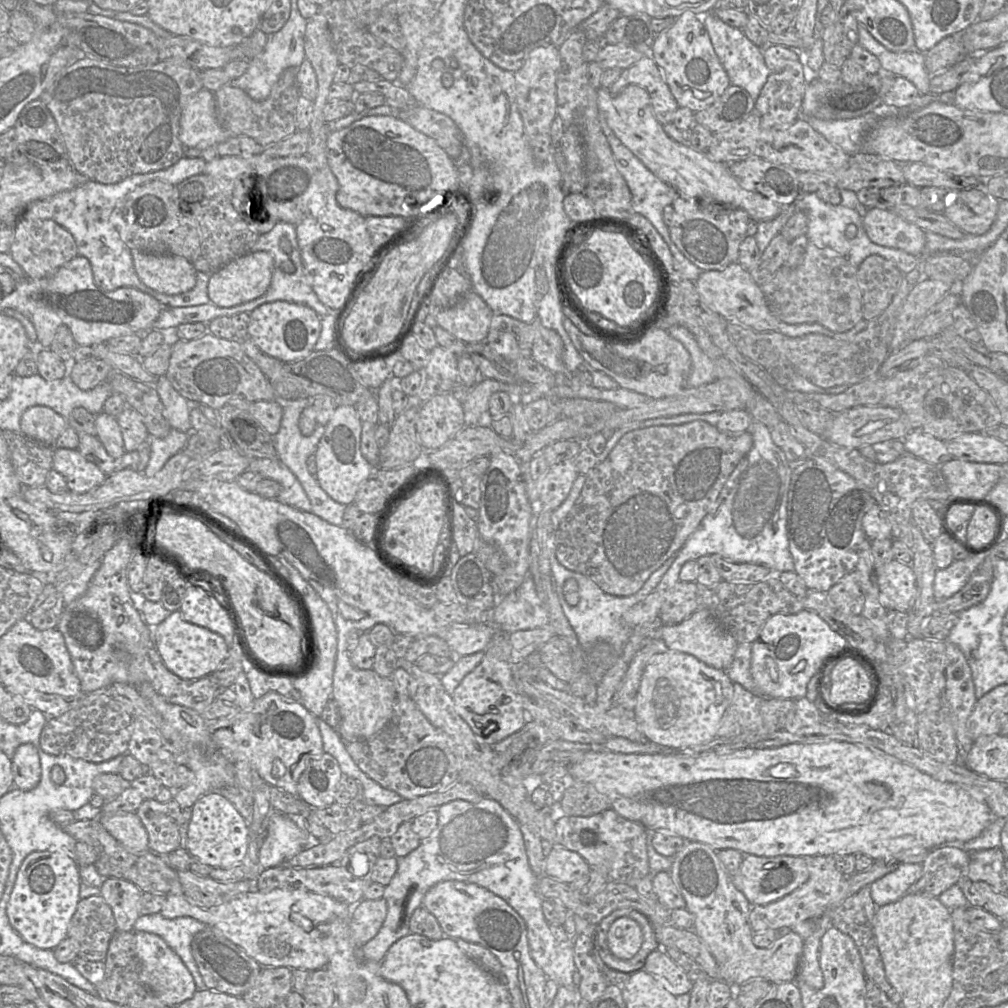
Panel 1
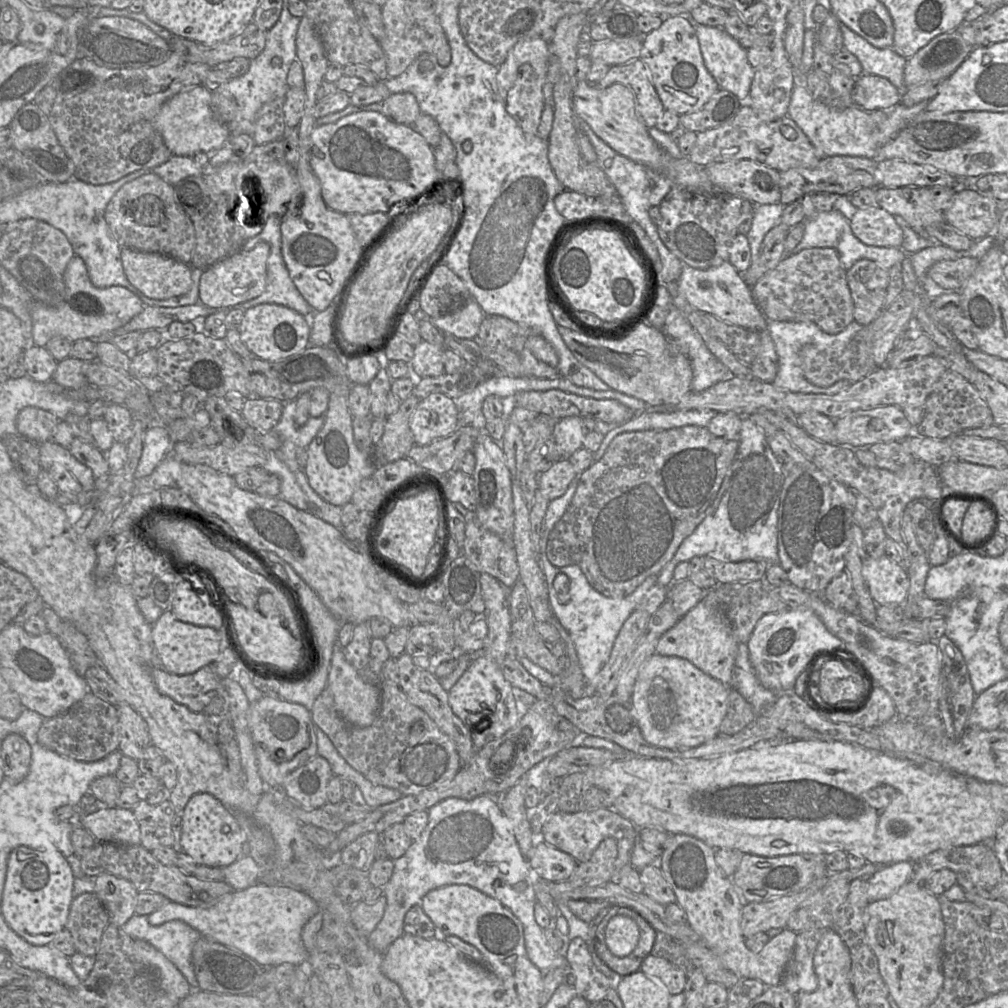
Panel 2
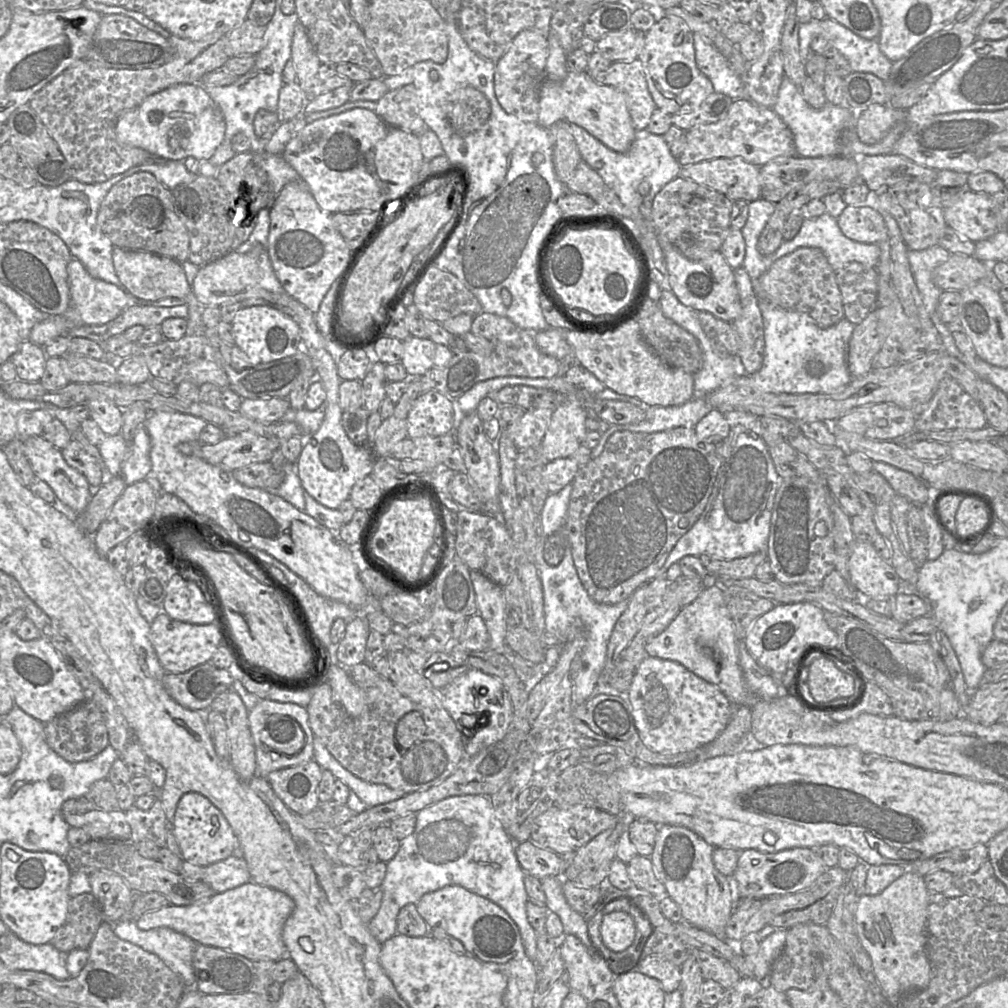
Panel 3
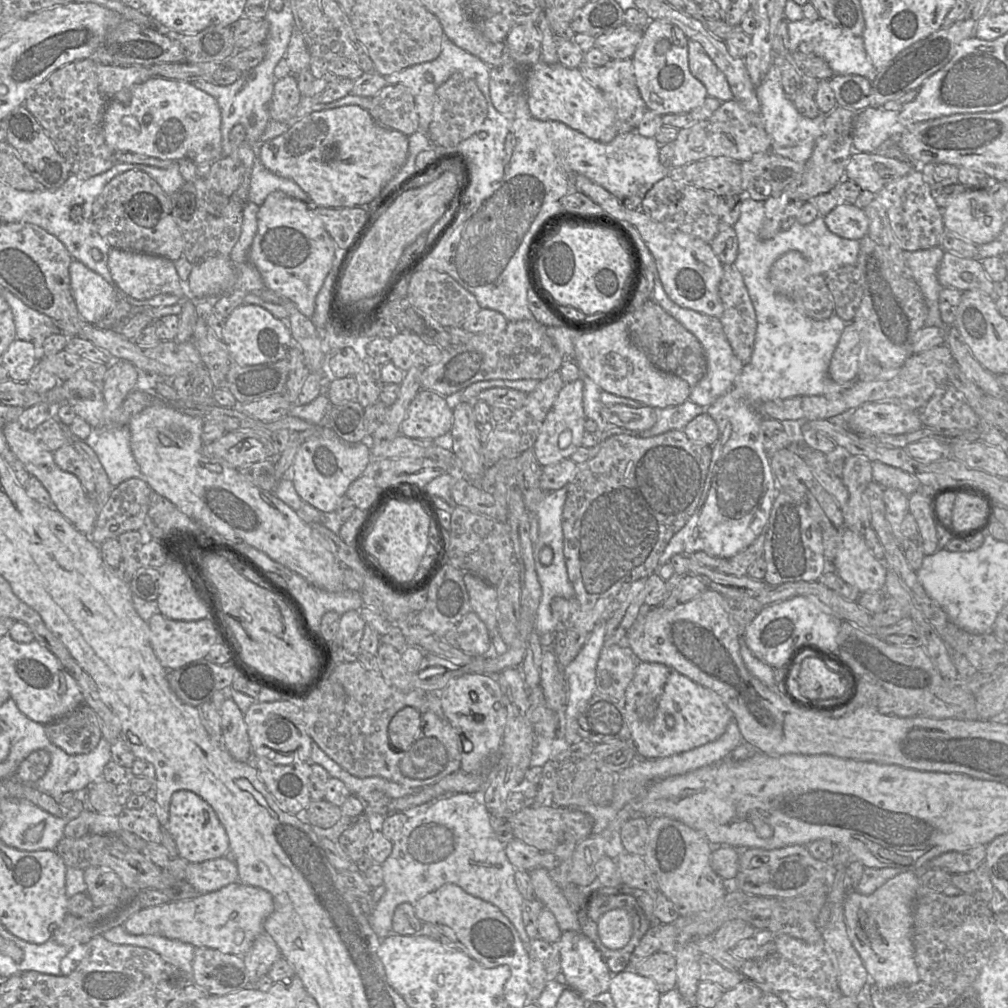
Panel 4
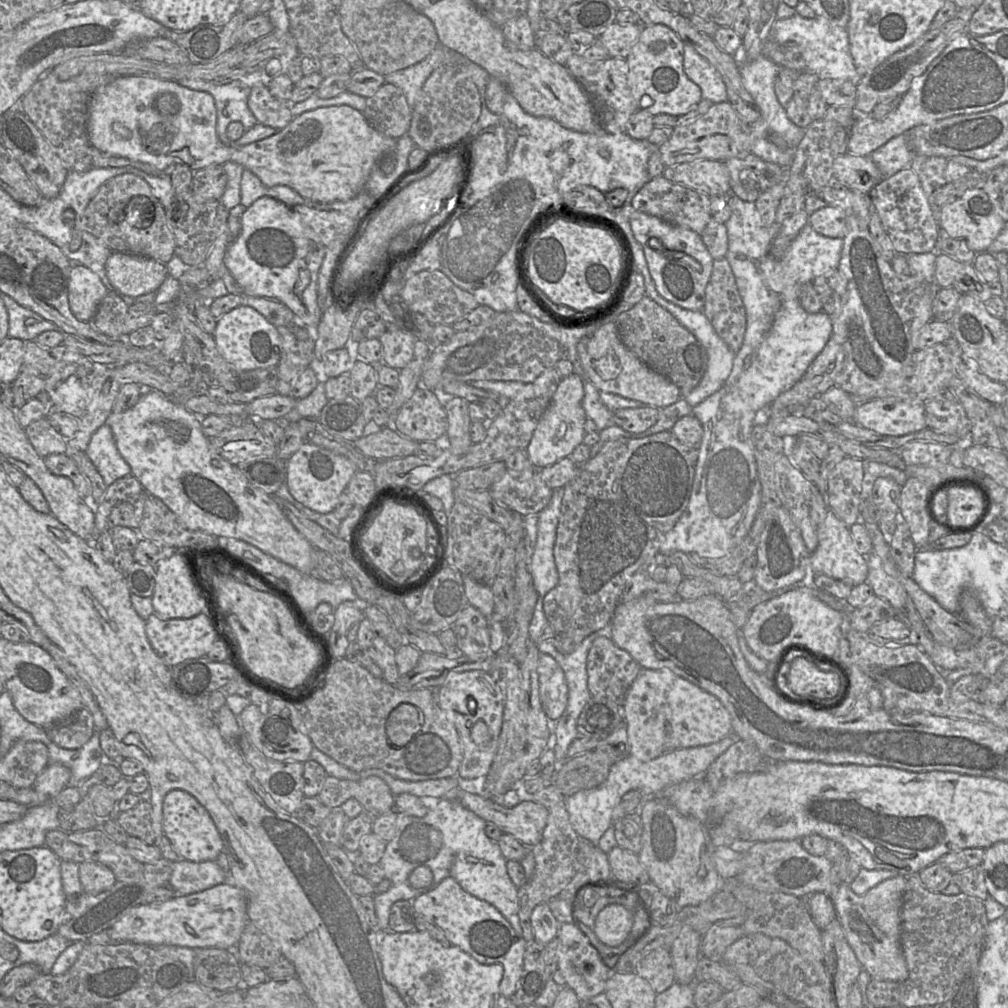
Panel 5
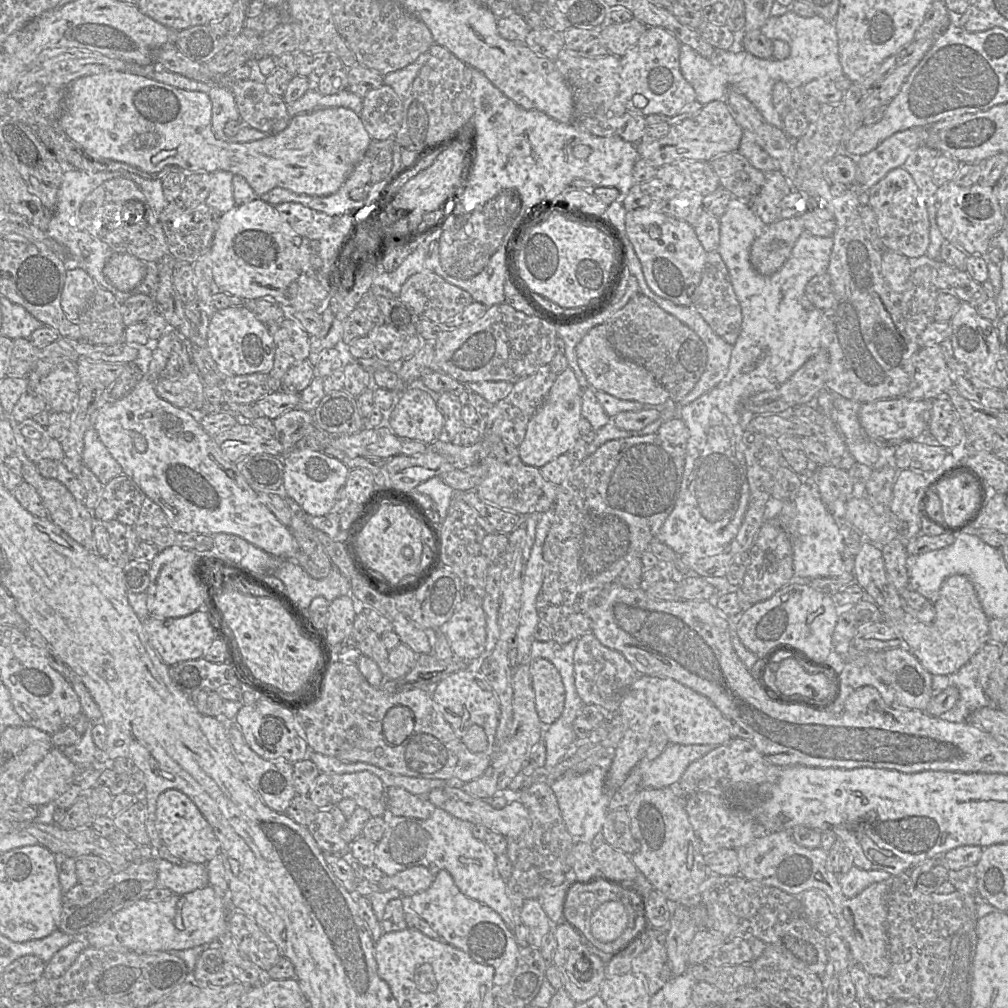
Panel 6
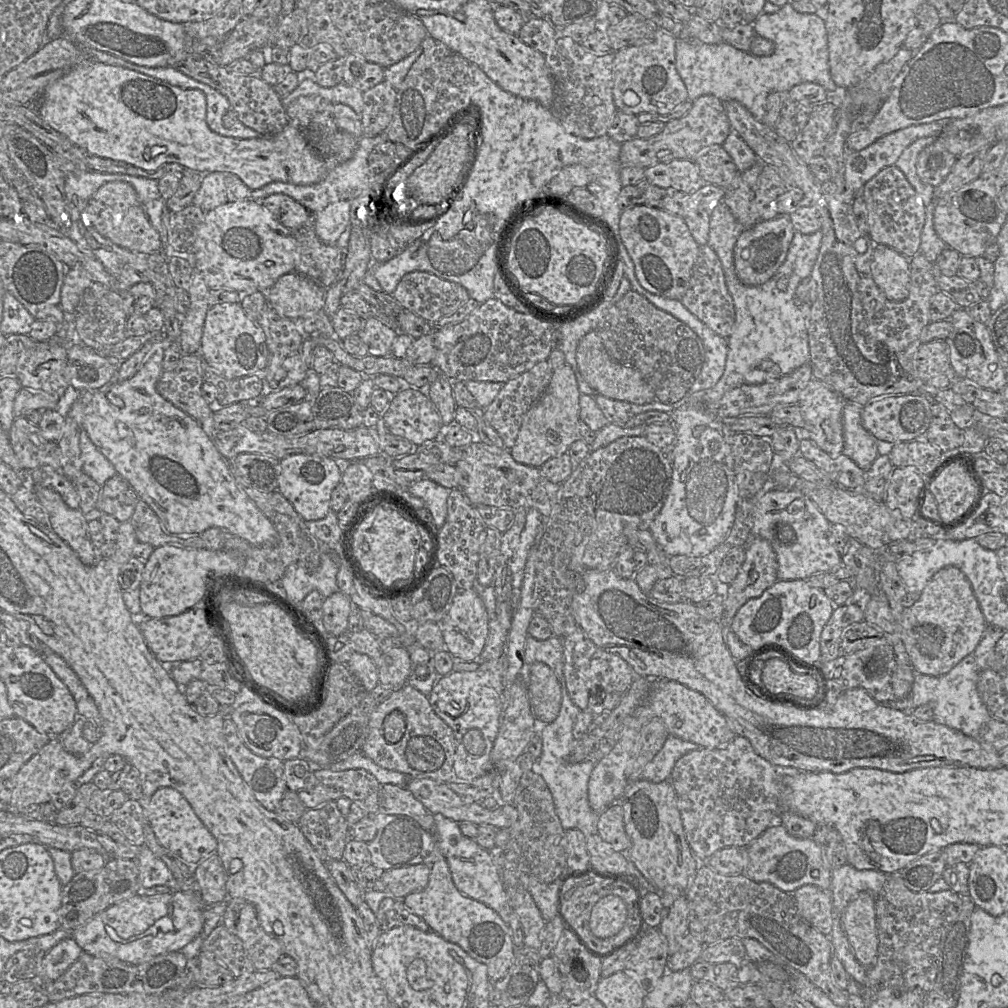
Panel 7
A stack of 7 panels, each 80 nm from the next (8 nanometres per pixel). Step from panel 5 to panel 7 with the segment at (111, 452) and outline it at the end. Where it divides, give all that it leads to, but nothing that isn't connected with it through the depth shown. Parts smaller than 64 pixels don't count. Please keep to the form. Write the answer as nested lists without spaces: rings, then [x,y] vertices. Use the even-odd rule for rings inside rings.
[[[85,430],[80,432],[82,472],[90,476],[101,487],[111,477],[118,475],[114,465],[91,441]]]

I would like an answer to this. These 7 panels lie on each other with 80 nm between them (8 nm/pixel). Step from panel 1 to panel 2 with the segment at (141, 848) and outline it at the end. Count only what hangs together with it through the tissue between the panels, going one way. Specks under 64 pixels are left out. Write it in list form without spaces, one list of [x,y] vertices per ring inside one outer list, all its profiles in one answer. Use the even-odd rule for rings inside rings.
[[[106,807],[78,817],[77,823],[98,842],[141,845],[140,827],[132,810]]]

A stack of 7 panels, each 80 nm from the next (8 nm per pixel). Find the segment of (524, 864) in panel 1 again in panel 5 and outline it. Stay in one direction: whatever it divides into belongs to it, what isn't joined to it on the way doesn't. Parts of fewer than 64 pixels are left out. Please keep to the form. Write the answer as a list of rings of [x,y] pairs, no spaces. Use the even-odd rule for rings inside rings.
[[[440,798],[434,809],[423,817],[398,814],[397,830],[387,842],[379,862],[385,878],[391,881],[391,888],[374,895],[375,912],[380,932],[389,931],[391,906],[399,900],[413,901],[423,890],[413,888],[408,877],[419,866],[427,866],[433,874],[432,887],[444,878],[452,877],[468,894],[493,905],[512,926],[516,936],[522,938],[518,917],[517,887],[512,883],[498,843],[485,833],[487,822],[461,803],[449,798]]]

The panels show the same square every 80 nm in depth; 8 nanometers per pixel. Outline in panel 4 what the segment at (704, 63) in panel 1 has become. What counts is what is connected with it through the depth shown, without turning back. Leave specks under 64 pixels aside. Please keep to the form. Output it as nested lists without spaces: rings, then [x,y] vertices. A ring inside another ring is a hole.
[[[651,20],[644,28],[641,42],[631,59],[636,84],[648,110],[660,115],[686,113],[708,97],[704,84],[689,69],[688,42],[684,32],[666,20]]]

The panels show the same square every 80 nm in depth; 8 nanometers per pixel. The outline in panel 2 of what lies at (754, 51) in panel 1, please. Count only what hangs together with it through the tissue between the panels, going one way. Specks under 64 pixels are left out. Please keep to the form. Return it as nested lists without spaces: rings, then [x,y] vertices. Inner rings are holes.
[[[690,15],[686,16],[695,27],[704,64],[718,83],[720,89],[735,94],[743,102],[748,101],[756,69],[748,61],[747,49],[742,47],[722,27],[706,26],[695,22]]]

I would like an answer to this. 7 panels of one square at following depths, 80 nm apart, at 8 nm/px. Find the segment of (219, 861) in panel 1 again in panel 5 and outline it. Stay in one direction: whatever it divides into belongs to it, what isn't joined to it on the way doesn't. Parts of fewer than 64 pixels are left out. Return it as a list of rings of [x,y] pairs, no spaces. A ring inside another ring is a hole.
[[[181,789],[168,792],[163,801],[163,832],[179,859],[193,862],[215,860],[224,851],[223,838],[211,815],[190,793]]]

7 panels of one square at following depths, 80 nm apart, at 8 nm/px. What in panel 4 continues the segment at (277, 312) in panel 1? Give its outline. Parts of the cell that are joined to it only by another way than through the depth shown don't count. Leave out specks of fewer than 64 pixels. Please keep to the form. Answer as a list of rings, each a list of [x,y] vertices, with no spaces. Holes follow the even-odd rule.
[[[252,304],[238,306],[225,319],[222,341],[225,342],[230,354],[239,365],[276,362],[285,359],[291,353],[291,349],[299,347],[290,329],[282,320],[275,318],[265,308]]]

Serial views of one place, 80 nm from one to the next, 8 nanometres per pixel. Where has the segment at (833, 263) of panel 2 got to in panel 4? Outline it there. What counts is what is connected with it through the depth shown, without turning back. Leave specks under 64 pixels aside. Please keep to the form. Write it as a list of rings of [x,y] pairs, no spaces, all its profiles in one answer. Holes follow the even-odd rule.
[[[793,250],[780,256],[772,265],[769,279],[775,290],[789,298],[807,317],[821,321],[835,314],[835,305],[823,274],[813,274],[808,261],[798,251]]]

